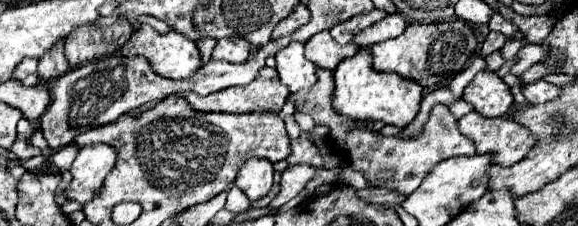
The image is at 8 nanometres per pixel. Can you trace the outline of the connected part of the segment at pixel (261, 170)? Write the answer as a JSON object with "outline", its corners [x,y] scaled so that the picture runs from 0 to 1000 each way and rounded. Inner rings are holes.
{"outline":[[[436,699],[419,735],[405,814],[433,876],[433,894],[443,894],[467,850],[474,814],[471,770],[474,770],[474,743],[464,708]]]}

